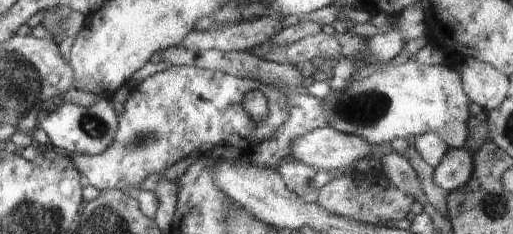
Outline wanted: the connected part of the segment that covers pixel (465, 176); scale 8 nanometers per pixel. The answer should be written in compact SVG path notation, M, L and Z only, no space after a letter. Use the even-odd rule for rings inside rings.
M449 148L434 169L433 183L444 193L462 189L474 175L474 153L465 148Z

